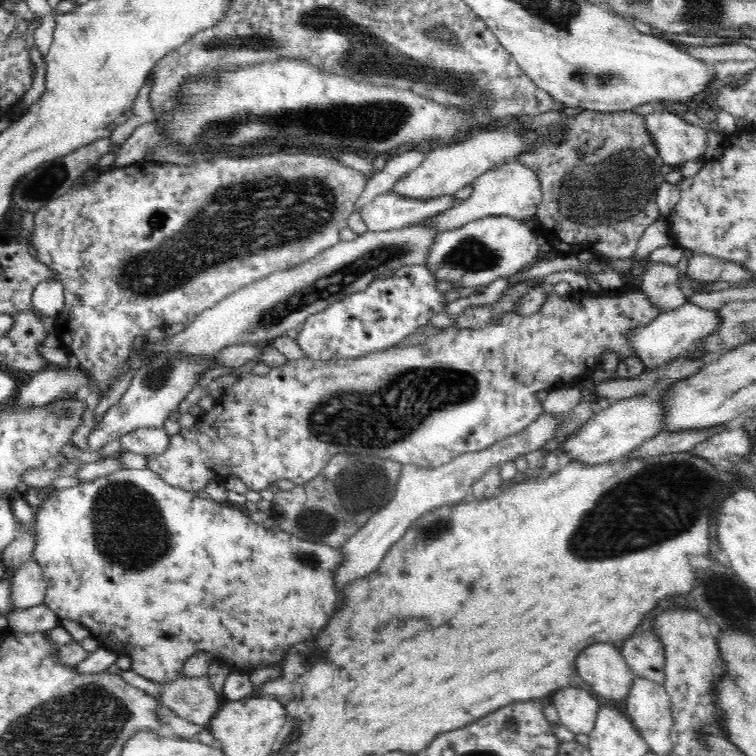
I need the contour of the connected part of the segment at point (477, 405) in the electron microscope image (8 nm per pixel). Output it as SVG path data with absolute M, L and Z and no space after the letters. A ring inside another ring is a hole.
M548 288L547 298L538 312L528 316L522 316L515 312L506 313L502 316L499 324L491 324L484 328L460 328L448 327L442 329L437 335L432 335L423 343L411 346L396 346L378 352L370 352L362 358L354 359L330 359L327 361L317 359L292 359L290 364L284 368L272 368L265 376L244 373L242 380L236 388L232 388L228 394L222 396L220 404L214 406L214 410L208 410L198 426L194 430L182 430L180 434L172 436L169 448L160 455L150 455L150 471L160 475L160 479L165 483L171 484L176 488L187 491L203 490L210 482L223 484L228 476L238 476L244 482L248 490L260 492L270 486L276 480L290 480L294 484L304 484L312 481L315 476L329 464L335 455L366 455L375 456L377 459L392 460L399 465L412 464L418 468L440 468L452 461L456 456L468 452L477 452L481 449L489 448L497 438L506 438L510 434L520 433L530 421L533 421L538 414L539 404L536 392L544 390L550 392L556 388L568 388L575 386L576 381L587 374L592 374L594 370L600 368L600 356L604 350L616 352L620 359L635 356L634 349L630 347L628 332L634 328L646 326L652 322L658 314L666 310L658 309L646 293L637 290L634 292L624 292L624 294L608 295L607 293L578 291L573 295L560 296L551 288Z

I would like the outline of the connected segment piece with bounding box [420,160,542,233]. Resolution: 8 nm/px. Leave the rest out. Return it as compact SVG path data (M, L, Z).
M506 161L506 164L484 172L482 176L476 178L472 185L472 194L465 201L456 203L452 208L420 223L433 226L438 233L442 233L443 231L457 228L478 217L489 215L490 213L515 217L516 220L523 221L536 215L538 205L542 202L541 182L537 174L532 169L520 163L520 161Z

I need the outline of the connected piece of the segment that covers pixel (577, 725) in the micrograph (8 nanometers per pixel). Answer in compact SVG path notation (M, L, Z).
M566 685L558 688L554 691L552 704L558 711L559 722L575 735L592 732L599 703L587 687Z

